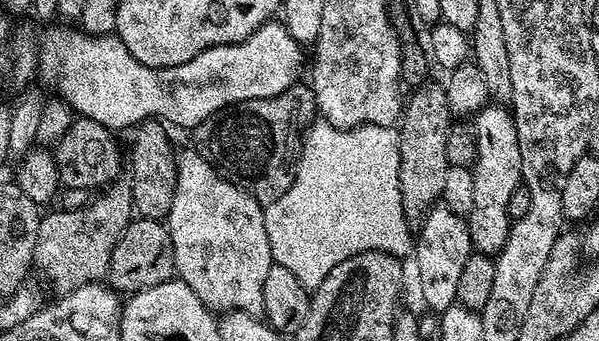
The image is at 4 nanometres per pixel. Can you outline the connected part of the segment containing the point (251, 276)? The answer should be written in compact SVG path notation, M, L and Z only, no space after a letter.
M188 147L187 150L180 152L177 157L177 187L173 195L173 207L165 219L167 230L171 232L173 239L173 259L175 260L175 272L178 280L183 281L189 287L193 287L193 295L201 299L208 309L219 315L228 313L248 313L254 317L259 317L263 312L263 300L265 299L265 279L269 279L269 271L272 267L271 248L269 247L269 235L265 235L265 215L264 206L260 205L259 200L246 189L238 186L233 181L228 181L219 170L213 168L208 161L203 158L194 148Z

